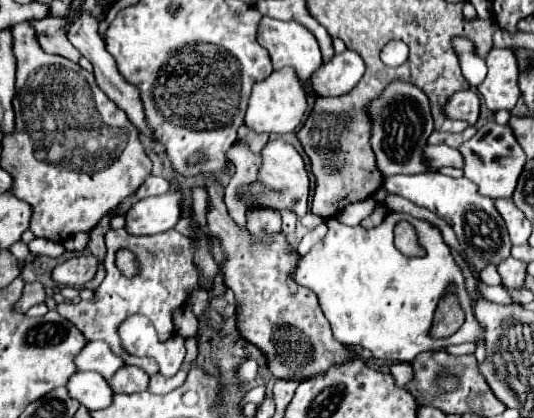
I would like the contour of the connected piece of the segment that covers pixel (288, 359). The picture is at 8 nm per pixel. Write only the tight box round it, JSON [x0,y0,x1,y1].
[205,177,357,383]

